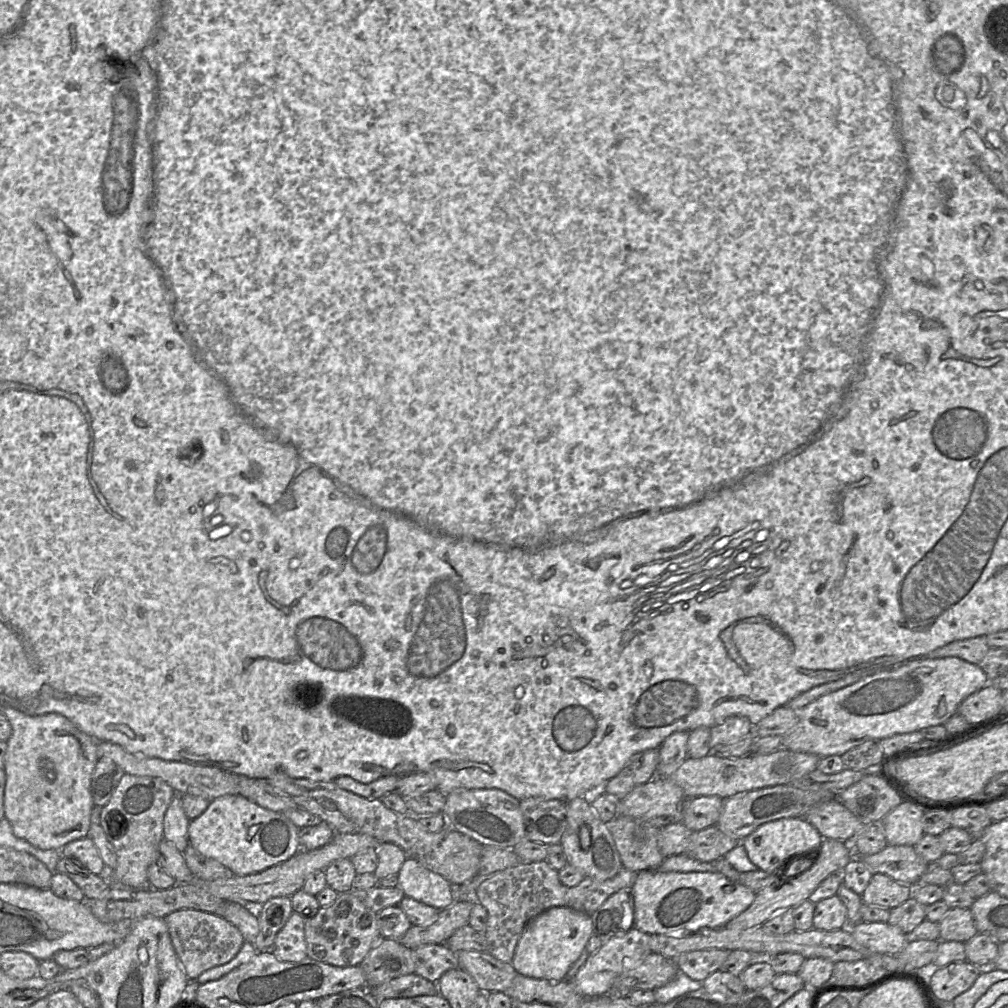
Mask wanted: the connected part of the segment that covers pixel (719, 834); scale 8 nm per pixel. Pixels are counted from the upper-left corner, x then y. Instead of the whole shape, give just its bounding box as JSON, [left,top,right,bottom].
[683,826,741,862]

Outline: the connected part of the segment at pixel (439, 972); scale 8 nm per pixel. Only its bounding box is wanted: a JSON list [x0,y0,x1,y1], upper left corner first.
[414,943,459,982]

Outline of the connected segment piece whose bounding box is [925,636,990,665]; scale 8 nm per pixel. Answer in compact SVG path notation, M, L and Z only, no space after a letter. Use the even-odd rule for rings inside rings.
M974 637L964 640L956 640L945 646L937 648L925 657L944 658L958 657L973 664L980 664L988 653L990 647L987 645L985 637Z

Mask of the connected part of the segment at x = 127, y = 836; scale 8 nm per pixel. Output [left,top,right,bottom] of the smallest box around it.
[99,774,174,889]

